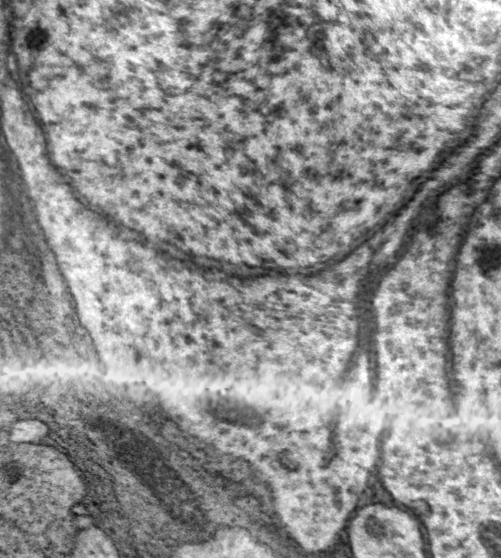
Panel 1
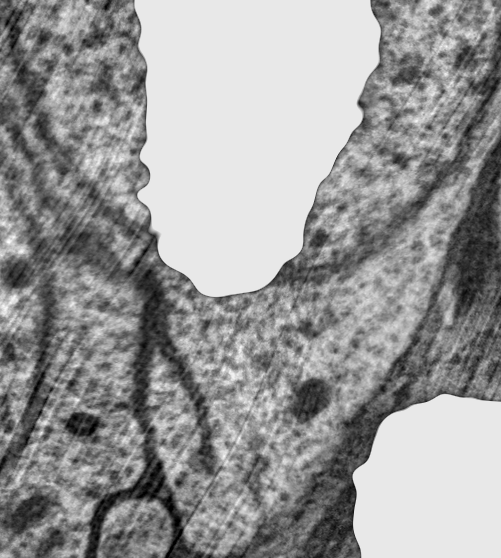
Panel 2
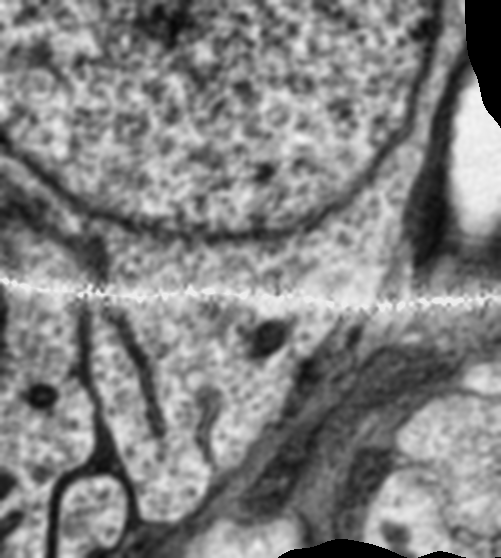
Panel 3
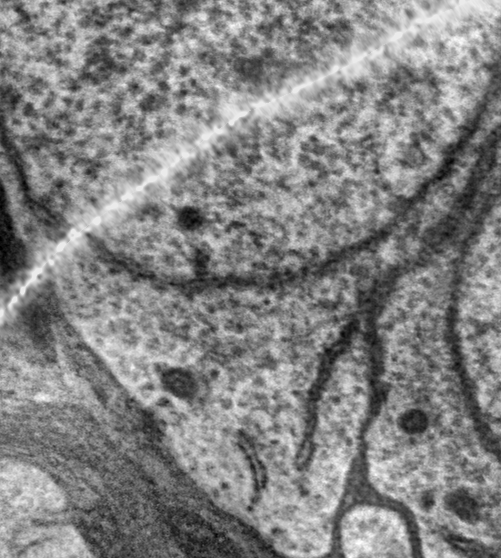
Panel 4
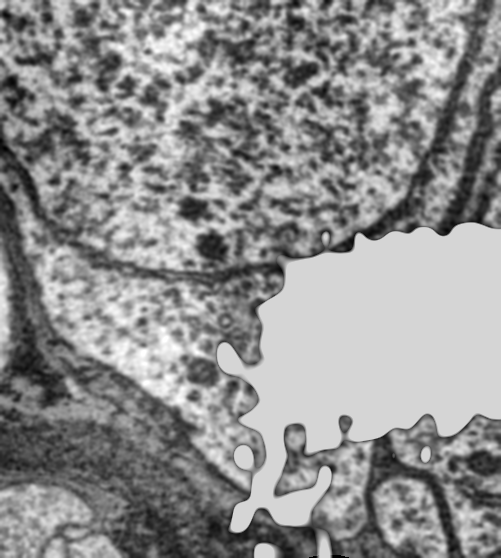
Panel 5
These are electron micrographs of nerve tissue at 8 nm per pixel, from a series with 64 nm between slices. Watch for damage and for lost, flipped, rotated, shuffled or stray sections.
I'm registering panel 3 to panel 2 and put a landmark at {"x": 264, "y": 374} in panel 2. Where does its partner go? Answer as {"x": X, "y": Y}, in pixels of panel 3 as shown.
{"x": 212, "y": 324}

